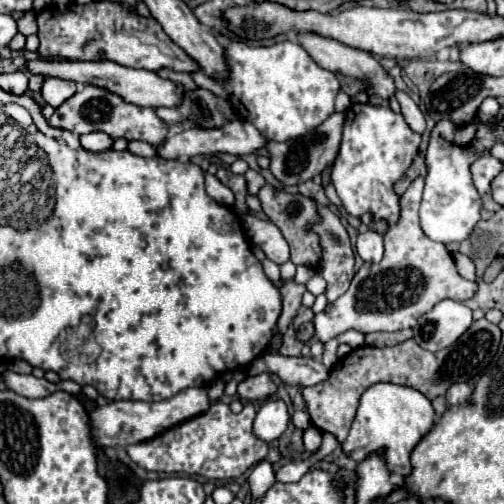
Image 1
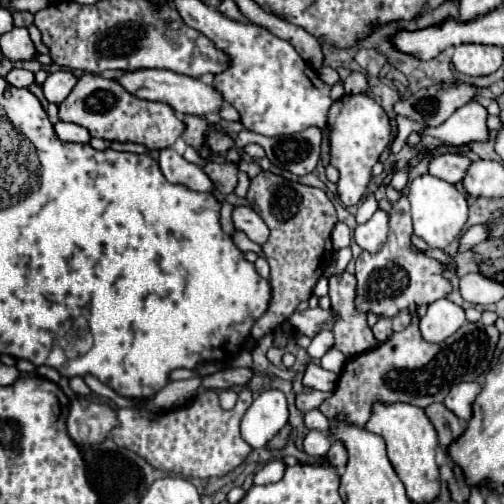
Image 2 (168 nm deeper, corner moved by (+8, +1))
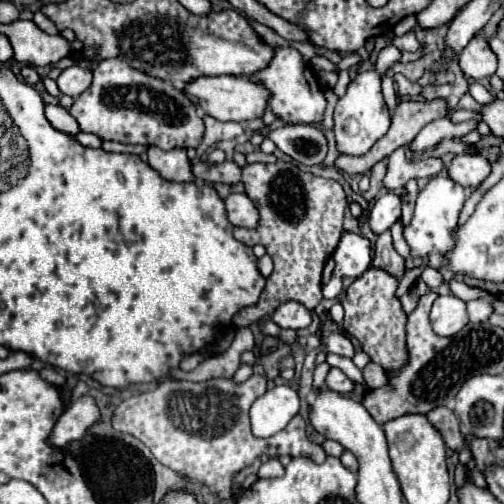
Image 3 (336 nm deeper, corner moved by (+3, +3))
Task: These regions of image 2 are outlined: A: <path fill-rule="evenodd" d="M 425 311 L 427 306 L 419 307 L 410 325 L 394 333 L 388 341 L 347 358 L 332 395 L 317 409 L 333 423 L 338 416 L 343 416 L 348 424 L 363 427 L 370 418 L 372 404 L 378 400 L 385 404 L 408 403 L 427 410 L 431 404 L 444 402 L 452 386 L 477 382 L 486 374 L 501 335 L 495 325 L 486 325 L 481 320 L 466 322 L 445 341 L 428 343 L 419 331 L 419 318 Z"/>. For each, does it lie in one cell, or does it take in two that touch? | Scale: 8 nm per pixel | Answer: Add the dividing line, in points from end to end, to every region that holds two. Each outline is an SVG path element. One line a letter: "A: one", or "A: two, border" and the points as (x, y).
A: one

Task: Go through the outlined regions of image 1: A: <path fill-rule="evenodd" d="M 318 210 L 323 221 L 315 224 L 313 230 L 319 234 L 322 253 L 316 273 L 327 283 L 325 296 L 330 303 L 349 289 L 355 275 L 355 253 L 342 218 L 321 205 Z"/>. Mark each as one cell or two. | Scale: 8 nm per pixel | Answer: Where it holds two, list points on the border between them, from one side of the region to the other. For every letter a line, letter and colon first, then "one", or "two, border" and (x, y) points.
A: one

